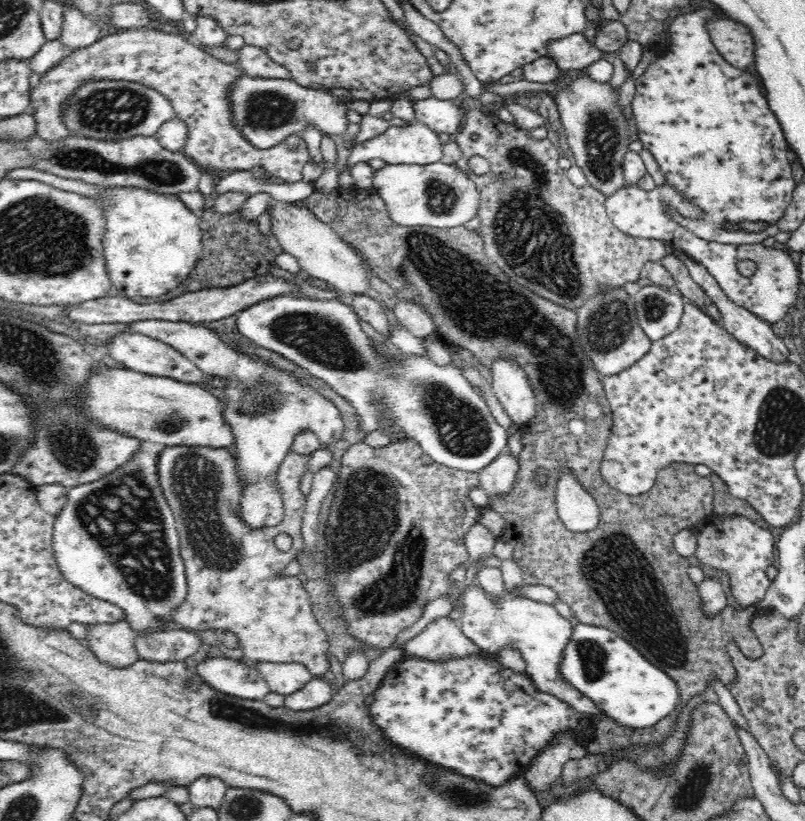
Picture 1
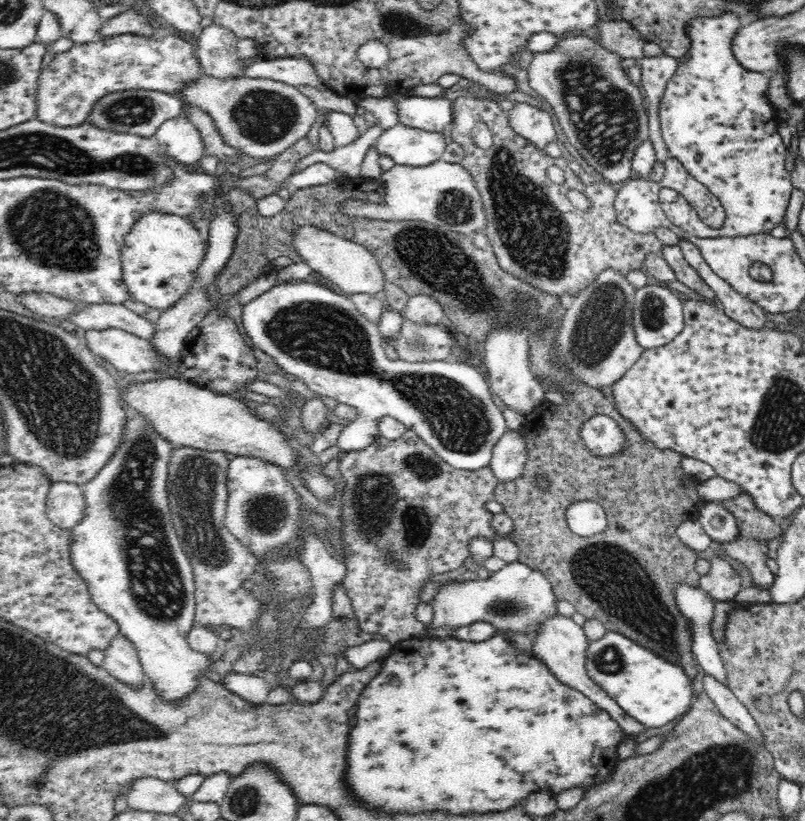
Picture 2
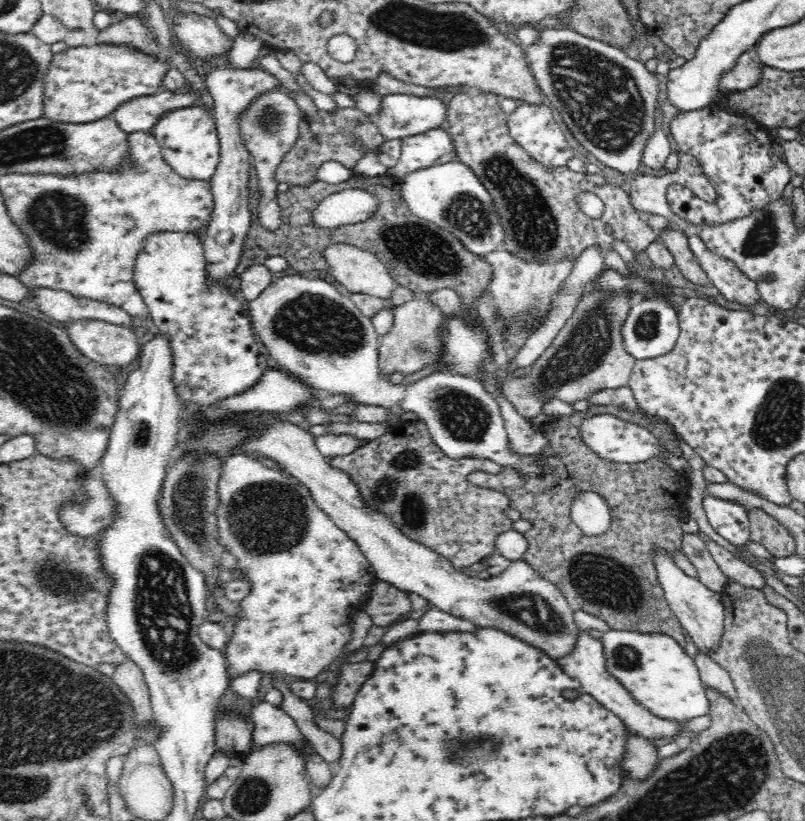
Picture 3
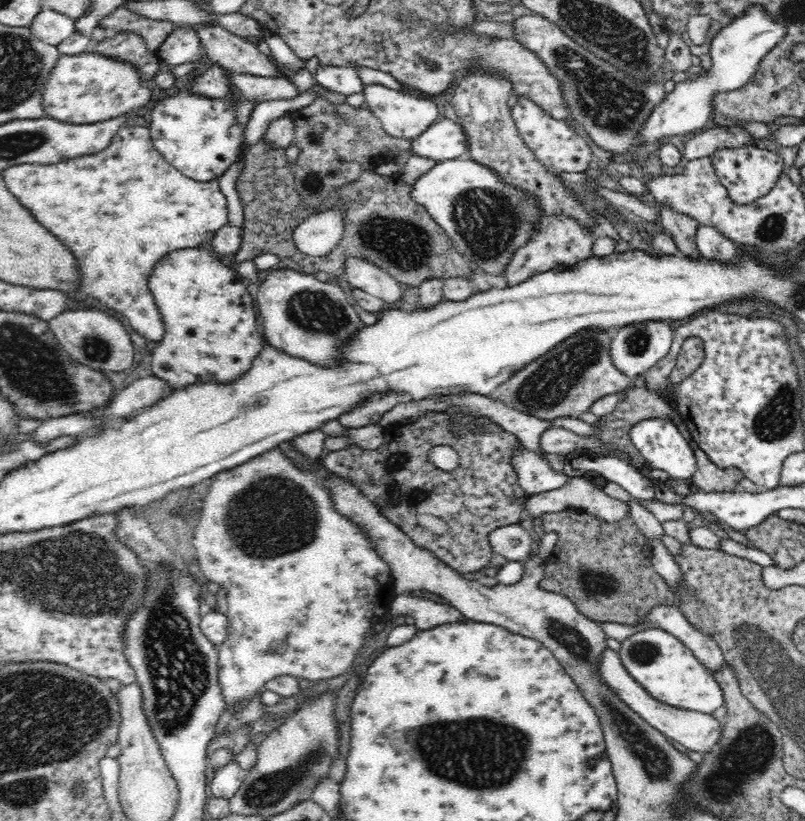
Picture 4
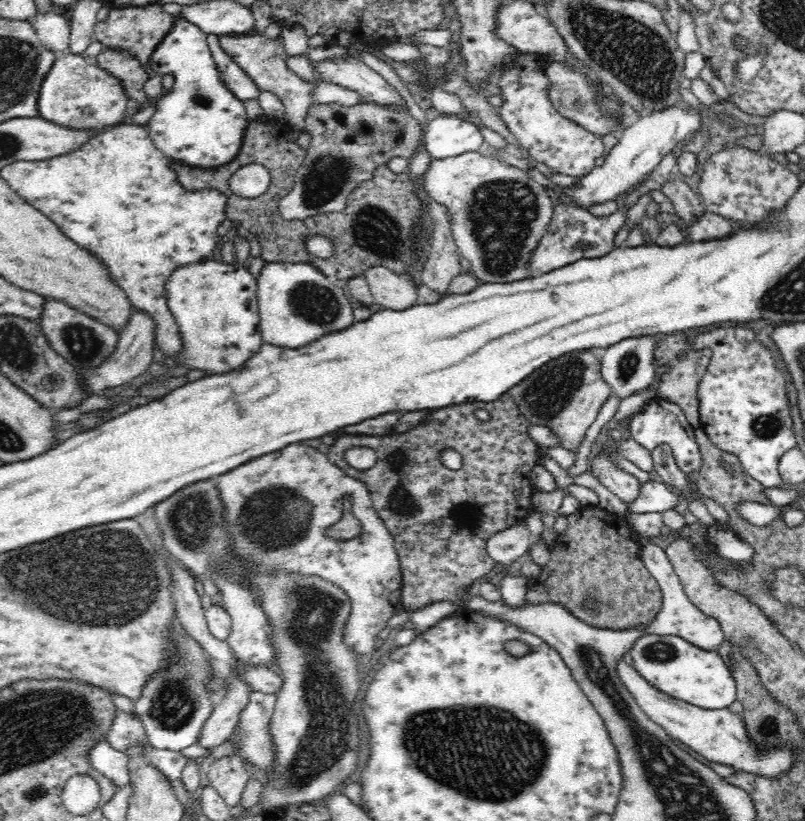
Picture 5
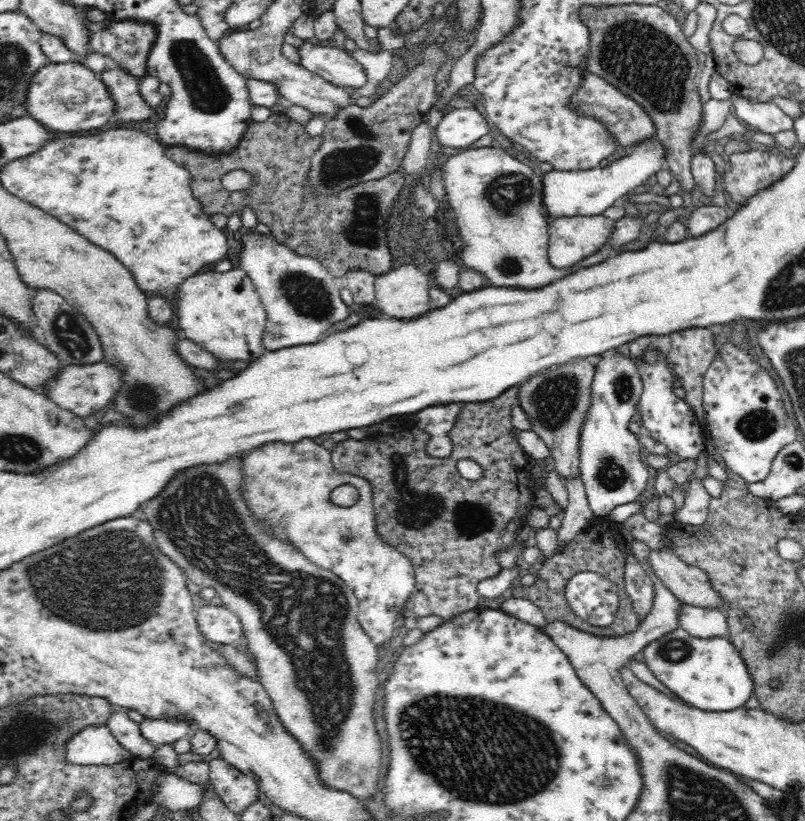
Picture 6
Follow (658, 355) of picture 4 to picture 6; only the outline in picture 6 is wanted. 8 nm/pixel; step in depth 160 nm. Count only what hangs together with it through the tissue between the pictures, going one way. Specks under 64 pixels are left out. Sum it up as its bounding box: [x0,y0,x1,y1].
[579,347,650,518]

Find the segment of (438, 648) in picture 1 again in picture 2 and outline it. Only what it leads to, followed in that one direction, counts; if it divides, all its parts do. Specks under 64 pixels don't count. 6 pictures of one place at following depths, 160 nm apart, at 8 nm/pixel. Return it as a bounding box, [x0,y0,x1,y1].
[425,561,557,640]

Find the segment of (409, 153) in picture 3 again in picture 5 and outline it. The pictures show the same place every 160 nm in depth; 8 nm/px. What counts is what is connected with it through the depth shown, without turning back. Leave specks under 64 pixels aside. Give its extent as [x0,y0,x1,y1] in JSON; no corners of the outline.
[423,115,484,160]

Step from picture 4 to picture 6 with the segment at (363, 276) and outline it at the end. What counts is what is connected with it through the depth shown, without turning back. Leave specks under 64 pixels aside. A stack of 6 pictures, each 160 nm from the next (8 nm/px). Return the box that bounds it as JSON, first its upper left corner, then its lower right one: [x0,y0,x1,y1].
[374,263,430,318]

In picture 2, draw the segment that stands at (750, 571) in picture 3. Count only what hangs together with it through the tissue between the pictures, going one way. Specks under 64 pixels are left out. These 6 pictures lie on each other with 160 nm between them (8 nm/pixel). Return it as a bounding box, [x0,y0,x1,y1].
[699,556,742,602]

